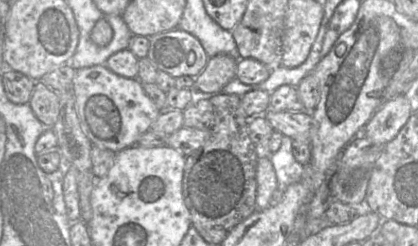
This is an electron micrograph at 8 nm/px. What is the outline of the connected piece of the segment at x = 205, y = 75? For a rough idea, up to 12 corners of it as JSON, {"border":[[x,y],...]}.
{"border":[[208,59],[195,78],[197,96],[214,95],[236,77],[237,60]]}

